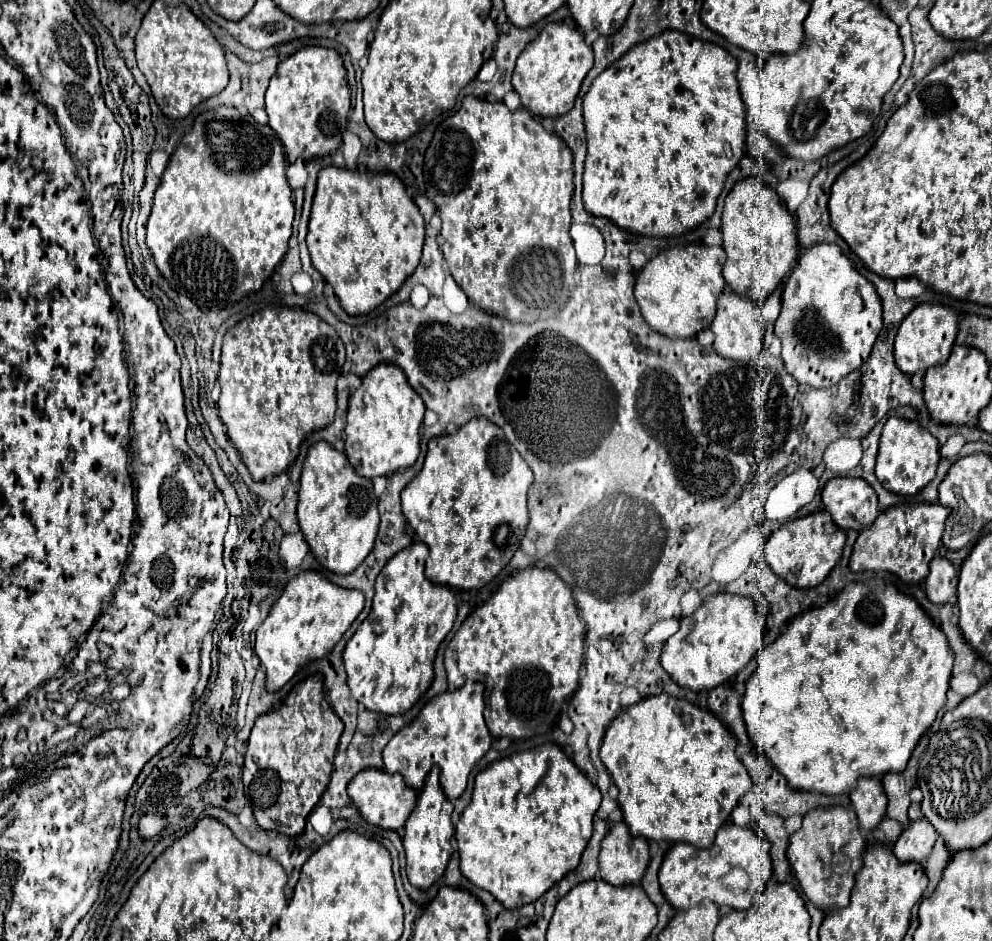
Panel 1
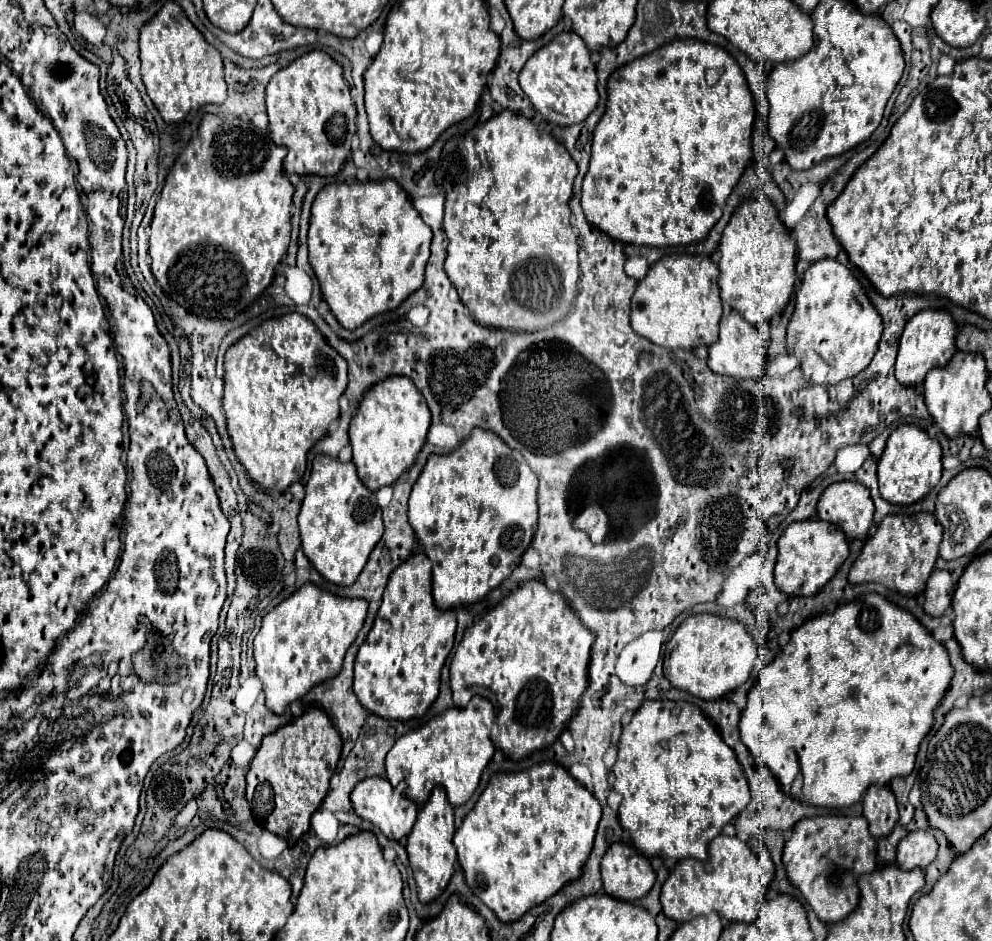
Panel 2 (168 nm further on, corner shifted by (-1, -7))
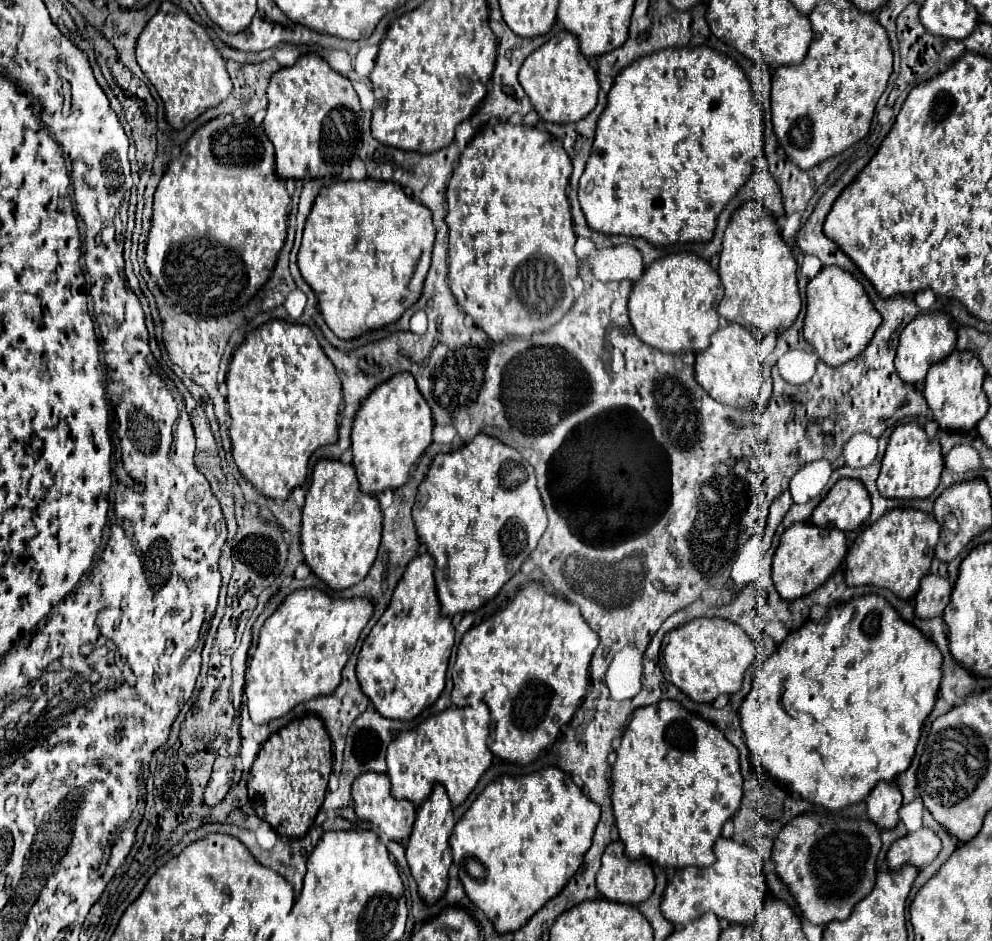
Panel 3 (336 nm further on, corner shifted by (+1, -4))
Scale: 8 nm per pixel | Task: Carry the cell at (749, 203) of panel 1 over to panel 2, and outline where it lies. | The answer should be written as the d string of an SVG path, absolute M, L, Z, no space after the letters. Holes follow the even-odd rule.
M742 201L724 227L718 251L722 303L738 311L752 325L770 323L774 315L780 315L788 307L796 285L796 243L770 201Z

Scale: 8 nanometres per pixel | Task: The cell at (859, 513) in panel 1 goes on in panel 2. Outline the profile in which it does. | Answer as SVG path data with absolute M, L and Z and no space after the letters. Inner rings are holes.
M856 481L832 483L820 495L818 517L838 525L848 539L864 539L874 517L870 491Z

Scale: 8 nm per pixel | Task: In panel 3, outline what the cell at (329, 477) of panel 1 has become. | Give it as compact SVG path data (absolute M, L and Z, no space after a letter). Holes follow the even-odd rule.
M318 460L312 470L306 504L302 508L302 552L310 570L332 590L344 590L368 574L382 536L382 512L376 496L364 494L352 464Z

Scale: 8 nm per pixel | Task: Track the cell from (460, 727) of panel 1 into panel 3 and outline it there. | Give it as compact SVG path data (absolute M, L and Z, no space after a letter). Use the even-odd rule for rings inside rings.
M484 702L464 708L452 706L436 716L430 716L418 728L400 732L400 736L388 746L386 754L392 796L398 800L410 800L420 806L428 798L434 782L440 782L450 796L450 802L454 806L462 804L492 762L488 732L490 710Z

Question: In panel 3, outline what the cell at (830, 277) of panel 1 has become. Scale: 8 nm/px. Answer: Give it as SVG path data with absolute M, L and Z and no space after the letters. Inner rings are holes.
M824 266L806 286L804 340L814 348L820 362L838 368L864 352L882 316L872 308L862 284L840 266Z

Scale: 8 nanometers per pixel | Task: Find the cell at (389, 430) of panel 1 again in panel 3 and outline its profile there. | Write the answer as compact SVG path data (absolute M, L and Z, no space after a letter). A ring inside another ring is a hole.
M408 372L394 374L380 386L372 390L372 394L364 400L362 408L356 412L356 418L352 422L352 452L354 452L354 468L360 482L360 490L368 494L380 494L382 490L400 488L410 474L410 468L418 462L420 454L432 444L432 412L422 394L416 388L416 380Z

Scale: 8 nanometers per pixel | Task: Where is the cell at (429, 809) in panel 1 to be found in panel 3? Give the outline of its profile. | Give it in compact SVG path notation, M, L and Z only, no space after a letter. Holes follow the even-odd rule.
M436 784L426 798L426 802L416 812L416 822L406 846L406 860L410 866L410 872L418 884L418 892L426 904L438 902L446 888L448 888L448 868L452 864L452 848L448 844L448 838L454 830L454 816L452 816L452 804L448 800L446 788L442 784Z

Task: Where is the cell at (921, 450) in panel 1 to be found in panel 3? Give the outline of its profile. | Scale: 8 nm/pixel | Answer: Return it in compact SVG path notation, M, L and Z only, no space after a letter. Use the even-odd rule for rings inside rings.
M914 422L900 424L894 428L882 458L882 470L878 476L878 492L886 498L902 498L902 500L926 498L940 484L942 470L944 470L944 458L942 458L938 440L928 438L924 428Z

